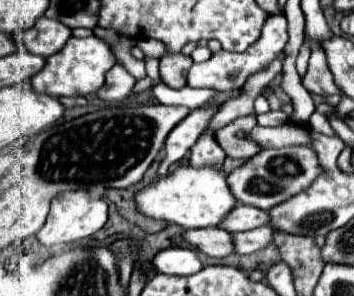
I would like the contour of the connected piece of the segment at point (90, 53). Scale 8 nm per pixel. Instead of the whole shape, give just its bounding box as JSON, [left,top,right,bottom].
[31,36,115,96]

